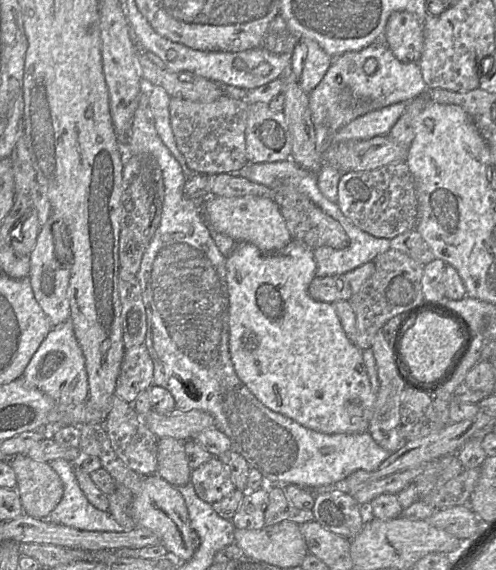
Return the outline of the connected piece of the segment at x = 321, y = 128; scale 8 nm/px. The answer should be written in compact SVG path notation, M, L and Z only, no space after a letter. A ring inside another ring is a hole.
M384 34L379 41L362 50L331 57L332 62L325 76L309 93L309 108L315 129L316 146L322 155L331 145L333 134L357 117L395 103L409 103L416 96L428 91L418 62L399 61L386 45ZM369 58L377 62L373 74L364 71L364 64Z

